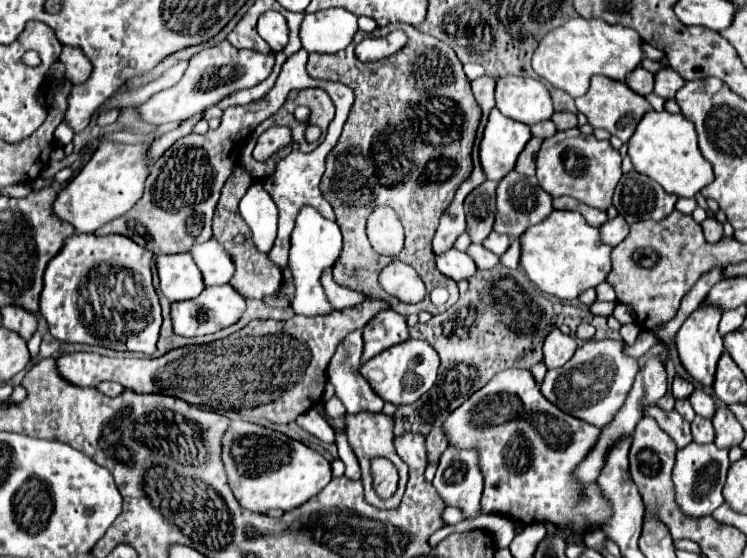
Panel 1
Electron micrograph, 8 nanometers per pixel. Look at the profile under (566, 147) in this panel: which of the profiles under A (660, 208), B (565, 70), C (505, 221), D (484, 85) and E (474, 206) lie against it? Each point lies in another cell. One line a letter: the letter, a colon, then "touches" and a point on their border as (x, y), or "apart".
A: touches (614, 188)
B: apart
C: touches (542, 188)
D: apart
E: apart

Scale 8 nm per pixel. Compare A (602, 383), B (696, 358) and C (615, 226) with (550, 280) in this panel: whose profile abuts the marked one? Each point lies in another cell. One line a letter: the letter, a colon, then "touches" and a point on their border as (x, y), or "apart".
A: apart
B: apart
C: touches (602, 241)

